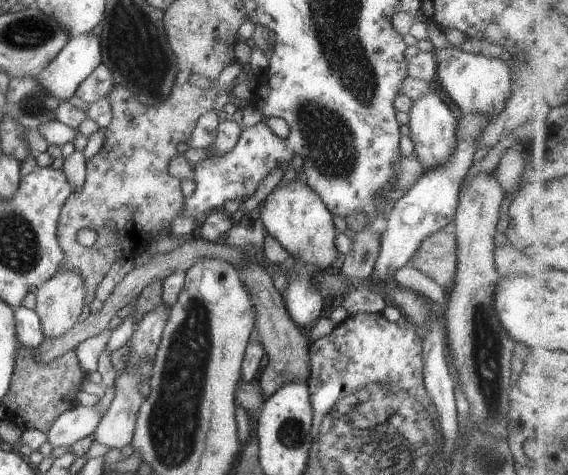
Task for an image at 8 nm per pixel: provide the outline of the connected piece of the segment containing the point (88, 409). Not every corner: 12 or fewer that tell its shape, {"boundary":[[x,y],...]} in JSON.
{"boundary":[[78,403],[45,432],[52,448],[70,446],[92,434],[101,419]]}

